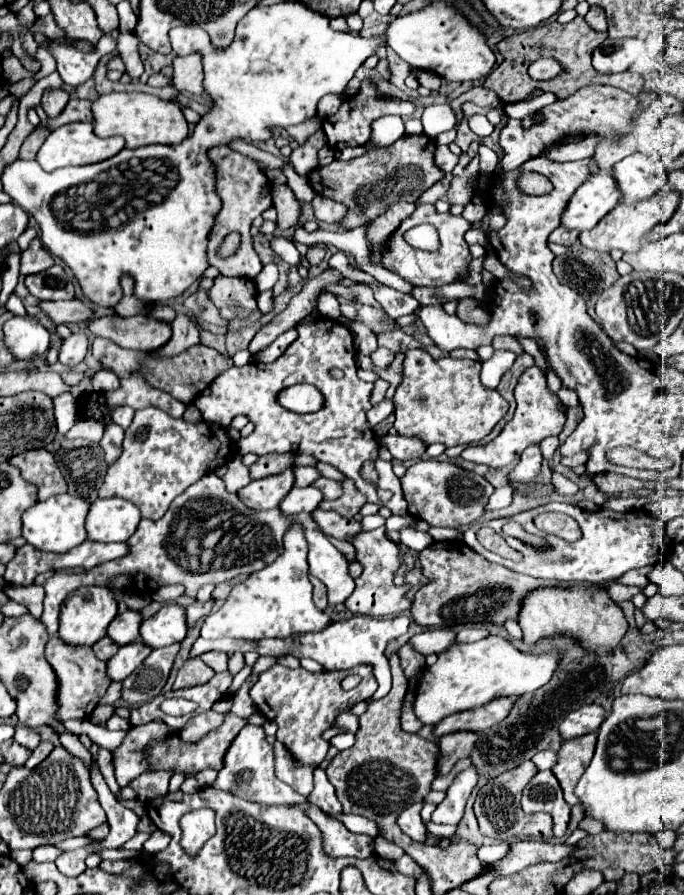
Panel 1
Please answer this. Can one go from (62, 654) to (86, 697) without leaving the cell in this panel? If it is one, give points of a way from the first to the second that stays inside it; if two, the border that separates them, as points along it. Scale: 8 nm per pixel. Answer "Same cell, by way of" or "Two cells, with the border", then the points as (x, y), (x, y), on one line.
Same cell, by way of (85, 664)

